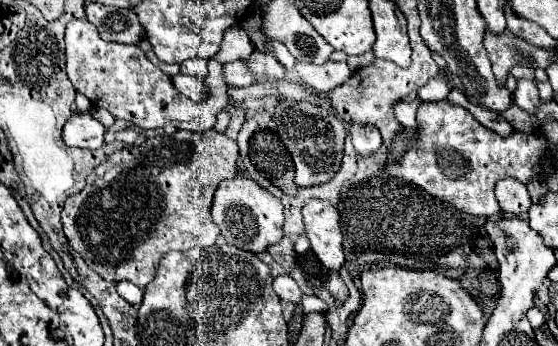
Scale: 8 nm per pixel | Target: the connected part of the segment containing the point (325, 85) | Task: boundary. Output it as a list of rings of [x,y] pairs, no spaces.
[[[327,61],[323,65],[295,63],[295,71],[301,77],[301,81],[305,81],[309,87],[317,91],[329,91],[347,81],[351,75],[347,63],[333,63],[333,61]]]

